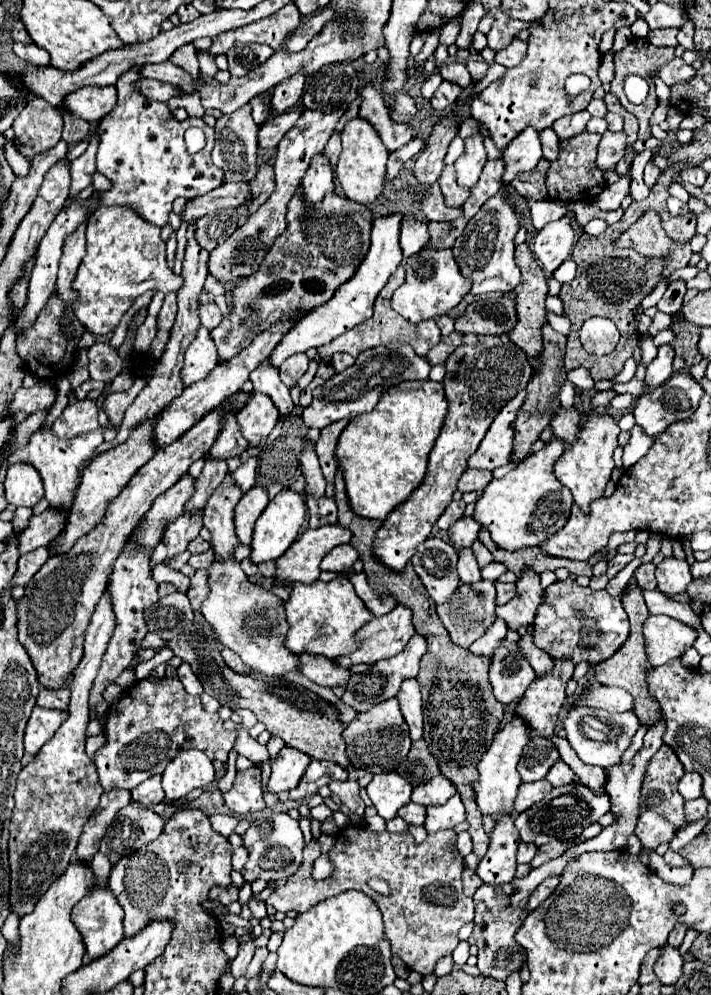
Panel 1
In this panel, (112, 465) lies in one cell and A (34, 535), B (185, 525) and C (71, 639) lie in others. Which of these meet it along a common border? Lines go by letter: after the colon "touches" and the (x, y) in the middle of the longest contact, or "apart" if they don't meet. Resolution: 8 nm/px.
A: touches (63, 529)
B: apart
C: touches (108, 506)

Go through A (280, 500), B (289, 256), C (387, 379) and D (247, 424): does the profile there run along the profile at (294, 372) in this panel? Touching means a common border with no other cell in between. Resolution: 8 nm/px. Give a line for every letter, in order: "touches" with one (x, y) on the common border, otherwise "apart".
A: apart
B: apart
C: apart
D: apart

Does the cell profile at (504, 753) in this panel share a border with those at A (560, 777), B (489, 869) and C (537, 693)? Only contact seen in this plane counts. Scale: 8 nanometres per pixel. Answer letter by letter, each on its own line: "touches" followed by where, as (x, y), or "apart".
A: apart
B: touches (504, 815)
C: touches (524, 723)

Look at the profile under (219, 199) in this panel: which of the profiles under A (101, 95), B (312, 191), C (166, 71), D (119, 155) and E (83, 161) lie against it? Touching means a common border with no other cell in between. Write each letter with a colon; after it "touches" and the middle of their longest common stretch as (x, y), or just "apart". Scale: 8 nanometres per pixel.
A: apart
B: apart
C: apart
D: touches (206, 193)
E: apart

